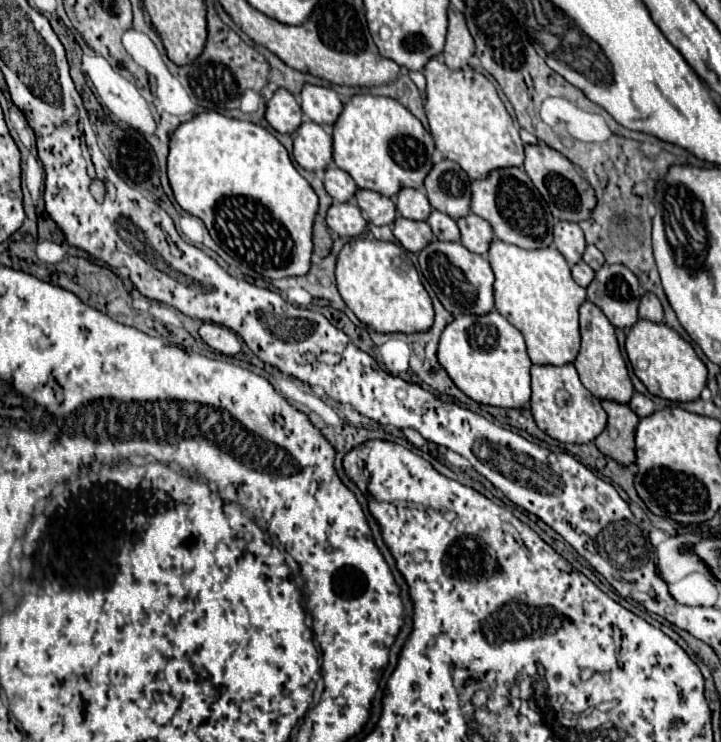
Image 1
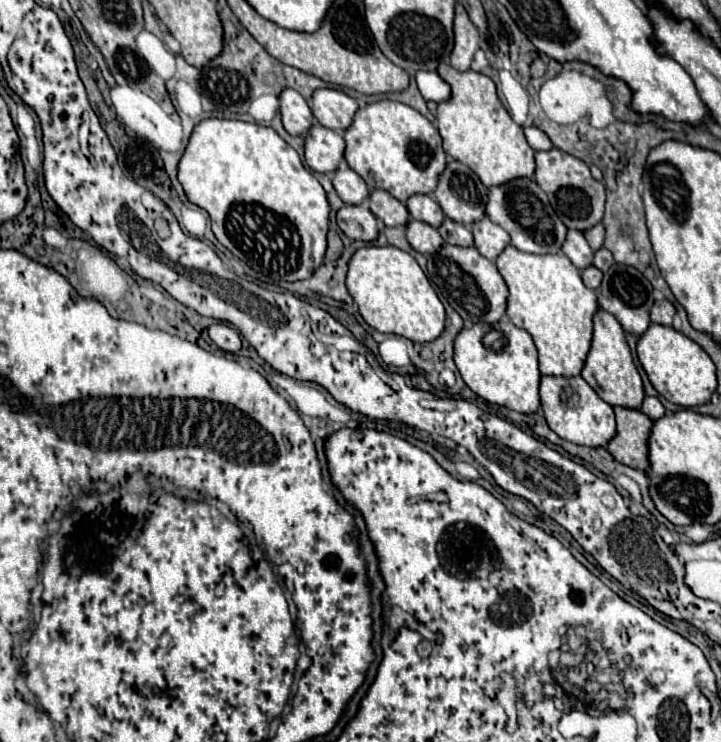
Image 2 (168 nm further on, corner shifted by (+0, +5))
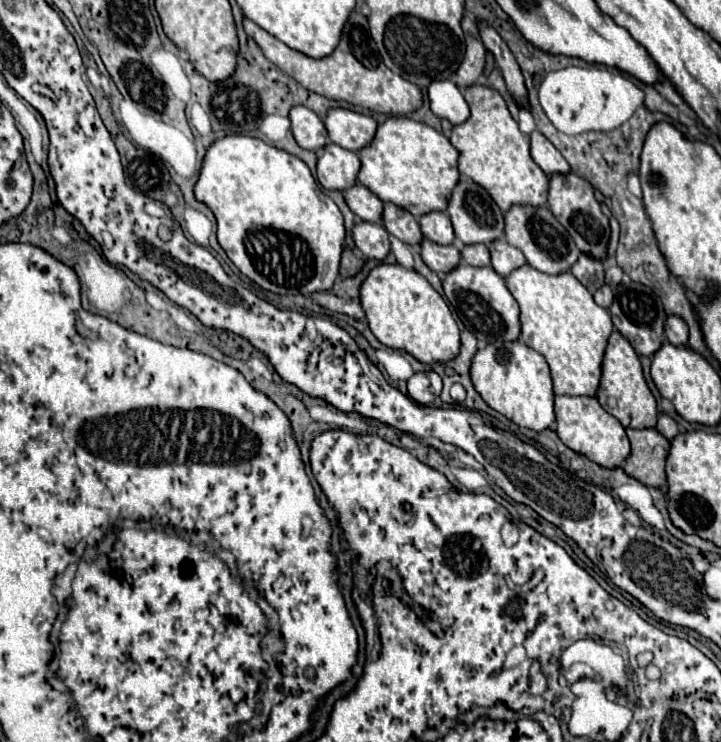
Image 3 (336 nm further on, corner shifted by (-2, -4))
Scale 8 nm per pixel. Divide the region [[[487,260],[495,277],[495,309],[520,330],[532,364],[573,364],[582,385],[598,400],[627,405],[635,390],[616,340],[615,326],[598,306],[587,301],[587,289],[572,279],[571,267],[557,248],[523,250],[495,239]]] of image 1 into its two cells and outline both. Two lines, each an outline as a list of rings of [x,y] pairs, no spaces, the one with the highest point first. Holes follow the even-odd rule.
[[[495,239],[488,250],[487,260],[490,261],[495,277],[495,309],[512,326],[520,330],[526,341],[532,364],[537,366],[573,364],[581,345],[579,311],[582,304],[587,301],[587,289],[582,288],[572,279],[571,267],[562,254],[554,246],[546,249],[523,250]]]
[[[585,301],[580,307],[579,326],[581,345],[573,366],[578,371],[580,382],[600,401],[609,400],[627,405],[635,394],[635,390],[628,375],[627,364],[618,346],[618,340],[616,340],[615,326],[608,321],[598,306],[589,301]]]

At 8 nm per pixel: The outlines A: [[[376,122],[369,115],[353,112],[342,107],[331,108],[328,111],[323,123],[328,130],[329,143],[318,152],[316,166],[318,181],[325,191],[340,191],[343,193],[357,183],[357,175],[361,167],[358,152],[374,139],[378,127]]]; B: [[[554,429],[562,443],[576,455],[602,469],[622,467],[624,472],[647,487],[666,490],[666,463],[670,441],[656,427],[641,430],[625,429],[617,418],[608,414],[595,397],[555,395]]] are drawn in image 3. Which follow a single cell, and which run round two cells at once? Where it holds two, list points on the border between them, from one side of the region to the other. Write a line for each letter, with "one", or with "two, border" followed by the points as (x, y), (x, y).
A: two, border (329, 141), (343, 147), (357, 153)
B: two, border (626, 429), (630, 452), (622, 466)

